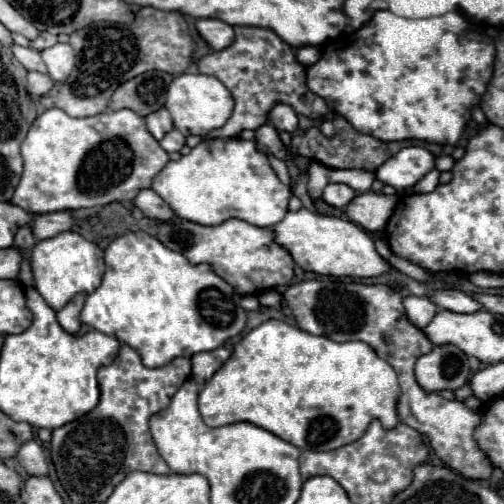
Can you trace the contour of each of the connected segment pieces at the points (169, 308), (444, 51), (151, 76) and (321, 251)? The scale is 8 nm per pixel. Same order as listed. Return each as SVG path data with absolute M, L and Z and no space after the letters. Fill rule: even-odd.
M127 232L115 238L105 248L105 266L101 286L87 296L80 320L107 336L129 344L139 352L141 362L147 368L165 366L179 356L191 358L193 354L215 350L245 328L247 312L241 308L241 296L233 290L233 286L219 278L209 264L189 264L181 252L169 250L147 232Z
M377 10L373 14L373 18L363 28L359 28L357 32L353 32L349 36L339 38L337 42L329 42L329 44L323 46L323 56L319 58L317 66L307 68L307 86L317 96L321 96L333 112L341 114L361 134L369 134L369 136L373 136L373 138L377 138L381 142L393 142L393 140L411 138L411 140L425 140L425 142L435 142L435 144L443 144L443 146L445 144L455 146L461 140L463 130L465 130L465 126L467 126L467 122L471 118L472 107L479 105L487 84L489 84L489 80L493 76L493 60L495 60L495 44L493 44L493 40L483 32L475 32L469 26L469 22L465 20L465 16L459 14L459 12L449 12L449 14L443 14L443 16L425 18L425 20L409 20L409 18L395 16L389 10Z
M145 72L123 82L111 96L109 108L129 108L139 116L147 116L165 106L165 90L173 78L167 72Z
M307 208L297 212L287 212L287 216L273 226L273 240L283 246L295 264L299 264L307 272L323 274L323 276L355 276L369 278L379 276L389 270L389 264L375 252L373 240L361 230L357 224L349 220L341 220L335 216L315 214Z

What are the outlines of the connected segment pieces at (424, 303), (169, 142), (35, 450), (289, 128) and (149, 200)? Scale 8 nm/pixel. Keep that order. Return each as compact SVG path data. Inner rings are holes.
M407 296L403 298L403 306L407 318L417 328L425 328L433 320L433 314L437 314L437 306L425 296Z
M171 130L169 134L165 134L161 140L159 140L161 148L165 152L179 152L185 144L185 136L179 132L179 130Z
M35 440L25 442L25 446L21 446L17 460L29 476L49 476L49 466L47 466L45 454Z
M277 104L271 112L269 112L269 122L277 128L277 130L285 130L285 132L295 132L297 130L297 114L291 106L287 104Z
M141 190L135 196L133 206L139 208L151 220L171 220L173 218L173 210L169 210L169 206L165 206L165 202L153 190Z

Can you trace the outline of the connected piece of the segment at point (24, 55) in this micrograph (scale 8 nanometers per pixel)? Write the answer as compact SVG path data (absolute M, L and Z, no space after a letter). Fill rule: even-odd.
M13 44L11 46L13 50L13 56L27 68L27 70L37 70L37 72L45 72L45 64L41 62L41 54L33 48L23 48L23 46L17 46Z

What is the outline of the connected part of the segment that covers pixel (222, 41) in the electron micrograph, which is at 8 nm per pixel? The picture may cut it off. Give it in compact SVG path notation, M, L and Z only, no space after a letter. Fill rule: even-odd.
M203 18L203 20L197 20L195 26L197 26L197 32L201 34L201 38L215 52L223 50L225 46L229 46L233 42L233 28L221 20Z

